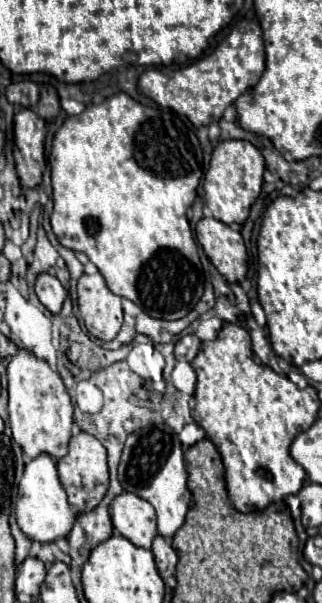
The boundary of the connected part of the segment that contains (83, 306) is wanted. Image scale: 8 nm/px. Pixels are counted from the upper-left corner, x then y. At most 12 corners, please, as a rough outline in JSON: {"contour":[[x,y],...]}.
{"contour":[[100,274],[78,280],[88,332],[112,340],[122,326],[120,296]]}

